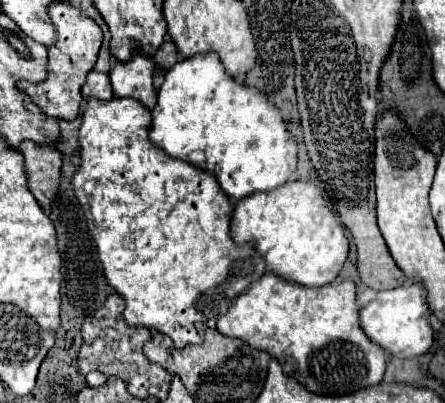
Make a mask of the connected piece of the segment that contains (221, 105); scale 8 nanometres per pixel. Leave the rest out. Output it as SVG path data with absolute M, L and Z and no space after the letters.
M215 53L195 55L191 59L177 61L175 67L165 75L163 85L159 87L157 105L153 107L151 115L153 121L149 129L149 139L167 155L179 157L194 165L196 161L201 161L199 166L202 166L202 153L205 153L203 169L211 171L217 177L221 189L233 201L239 201L259 191L273 191L281 187L291 179L297 167L297 143L287 131L279 109L273 107L257 89L243 87L229 79Z

